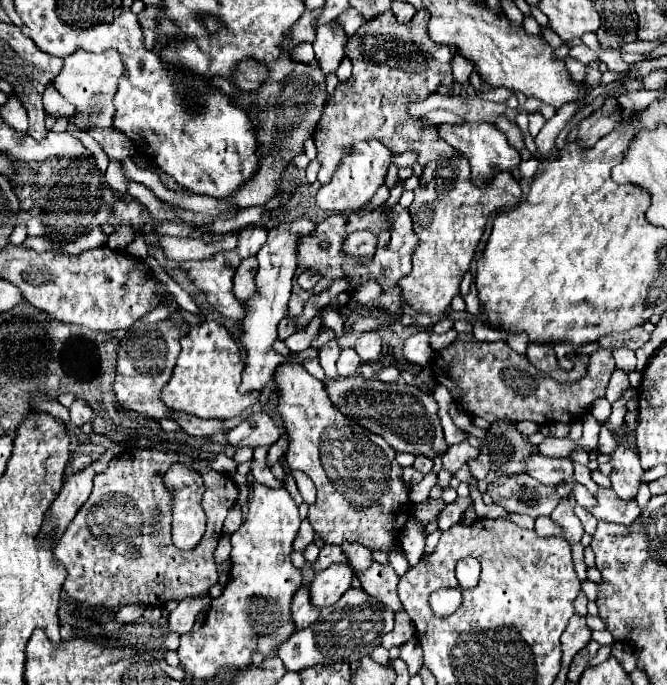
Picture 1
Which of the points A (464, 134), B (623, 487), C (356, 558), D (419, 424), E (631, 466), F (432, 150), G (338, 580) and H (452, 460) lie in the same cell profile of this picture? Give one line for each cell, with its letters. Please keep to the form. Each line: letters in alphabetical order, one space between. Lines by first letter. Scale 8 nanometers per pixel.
A
B E
C
D
F
G
H

